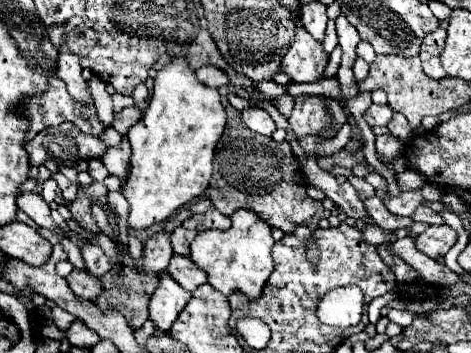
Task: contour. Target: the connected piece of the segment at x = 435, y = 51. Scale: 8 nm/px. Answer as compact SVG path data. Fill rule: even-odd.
M441 27L437 31L433 31L431 35L427 35L421 43L419 57L423 61L423 71L433 79L443 79L445 77L445 71L439 63L443 47L445 47L445 29L441 29Z

